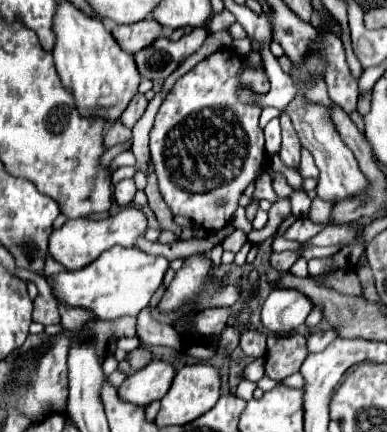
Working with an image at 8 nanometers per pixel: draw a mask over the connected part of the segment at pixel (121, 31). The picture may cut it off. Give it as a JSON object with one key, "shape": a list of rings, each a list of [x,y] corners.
{"shape":[[[146,18],[128,26],[112,26],[110,32],[120,44],[120,48],[132,54],[150,46],[164,32],[164,28],[154,18]]]}

